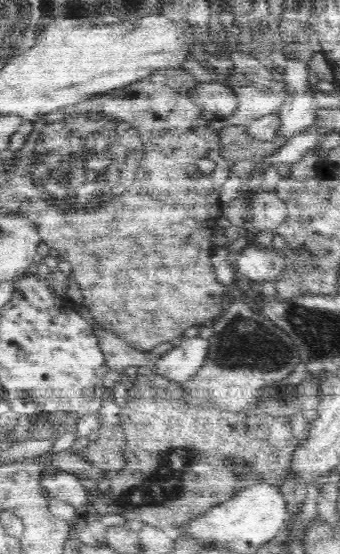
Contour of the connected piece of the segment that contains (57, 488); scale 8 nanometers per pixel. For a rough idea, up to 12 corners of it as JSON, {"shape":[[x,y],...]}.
{"shape":[[67,472],[42,474],[40,486],[49,497],[79,511],[92,494]]}

